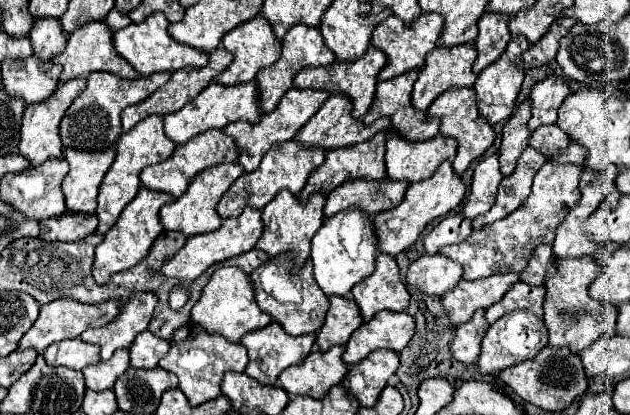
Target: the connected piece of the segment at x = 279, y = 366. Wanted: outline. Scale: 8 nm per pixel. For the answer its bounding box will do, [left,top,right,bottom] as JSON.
[240,323,316,385]

